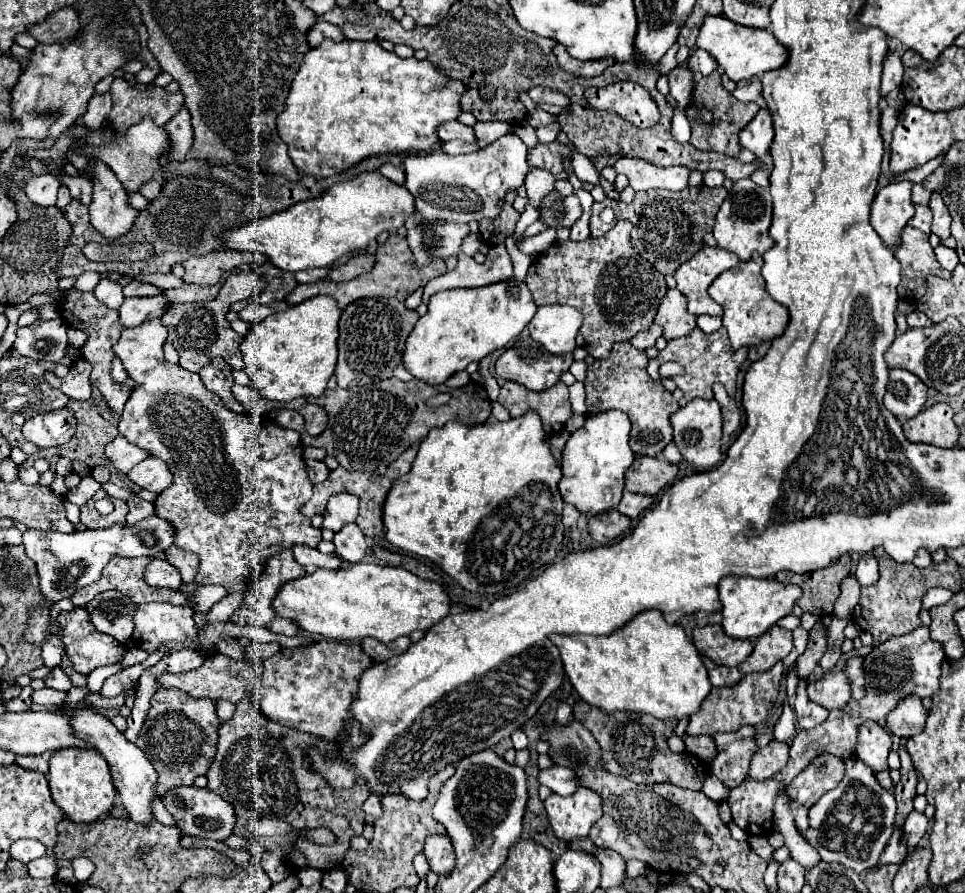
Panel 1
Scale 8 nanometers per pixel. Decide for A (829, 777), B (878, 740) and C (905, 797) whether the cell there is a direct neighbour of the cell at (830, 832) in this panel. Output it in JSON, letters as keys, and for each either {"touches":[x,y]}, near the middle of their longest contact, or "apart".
{"A":{"touches":[822,796]},"B":{"touches":[865,763]},"C":{"touches":[895,809]}}

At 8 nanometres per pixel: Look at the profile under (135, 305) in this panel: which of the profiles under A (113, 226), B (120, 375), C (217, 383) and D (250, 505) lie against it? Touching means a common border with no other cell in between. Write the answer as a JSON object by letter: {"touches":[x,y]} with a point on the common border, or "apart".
{"A":"apart","B":"apart","C":"apart","D":{"touches":[142,322]}}

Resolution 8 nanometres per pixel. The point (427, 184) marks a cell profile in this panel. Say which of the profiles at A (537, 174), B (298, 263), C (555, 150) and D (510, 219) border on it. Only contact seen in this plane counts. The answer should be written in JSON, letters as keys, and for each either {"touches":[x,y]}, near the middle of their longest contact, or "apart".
{"A":{"touches":[525,176]},"B":{"touches":[412,195]},"C":{"touches":[527,160]},"D":{"touches":[501,207]}}

